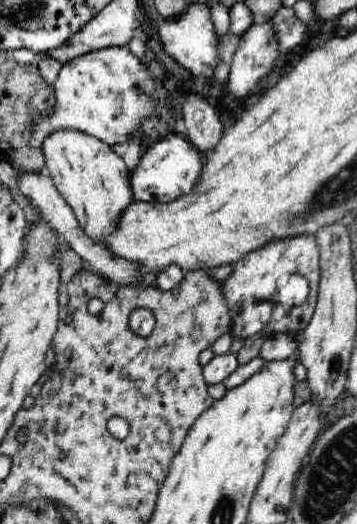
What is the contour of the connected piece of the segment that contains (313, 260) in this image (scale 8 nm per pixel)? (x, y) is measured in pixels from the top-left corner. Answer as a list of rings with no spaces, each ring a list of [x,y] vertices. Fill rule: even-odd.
[[[313,234],[269,241],[267,245],[245,254],[233,264],[233,268],[232,276],[223,283],[224,297],[231,308],[235,339],[245,339],[257,332],[271,335],[303,332],[315,313],[321,281],[320,250]],[[282,275],[300,275],[309,282],[309,295],[301,305],[283,305],[275,299],[277,279]]]

